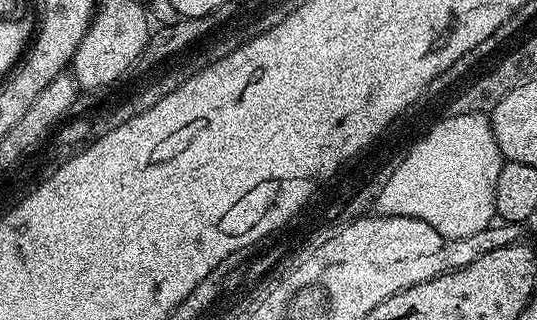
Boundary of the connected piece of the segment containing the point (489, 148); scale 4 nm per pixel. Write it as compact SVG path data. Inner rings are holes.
M483 112L475 113L474 115L451 115L445 116L445 121L440 121L425 137L420 137L409 144L406 152L400 158L394 173L390 175L382 187L381 193L375 199L374 209L377 214L385 217L413 217L422 223L430 223L430 227L434 227L434 231L438 231L444 237L465 237L466 235L474 235L478 231L487 229L493 224L496 217L496 188L498 187L498 173L501 167L504 166L505 159L500 154L498 143L495 141L495 135L492 133L492 127L489 118Z

